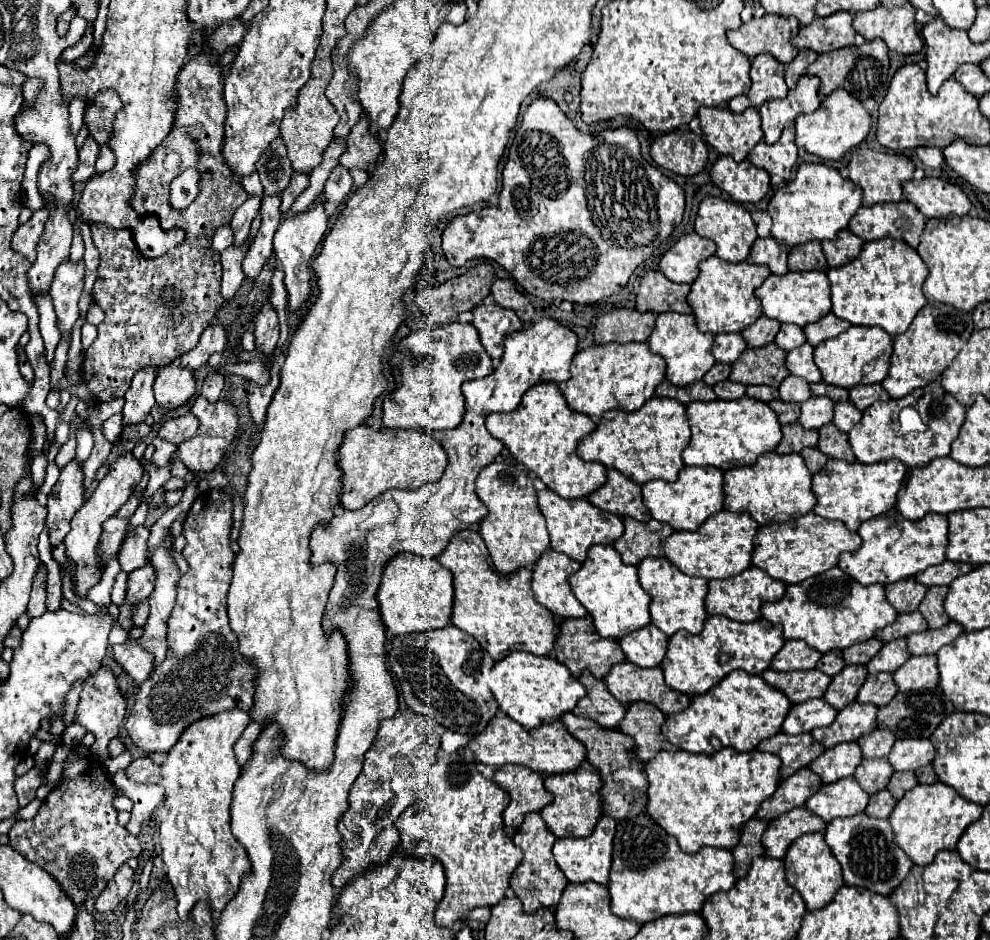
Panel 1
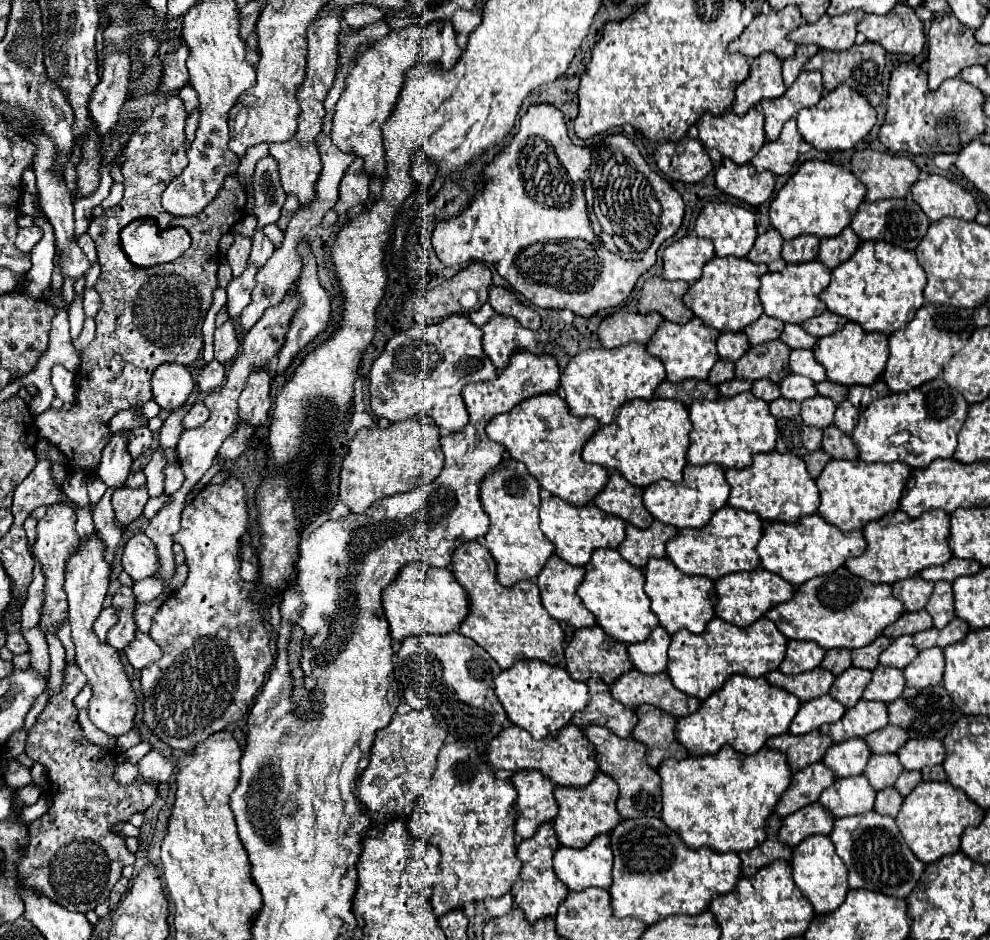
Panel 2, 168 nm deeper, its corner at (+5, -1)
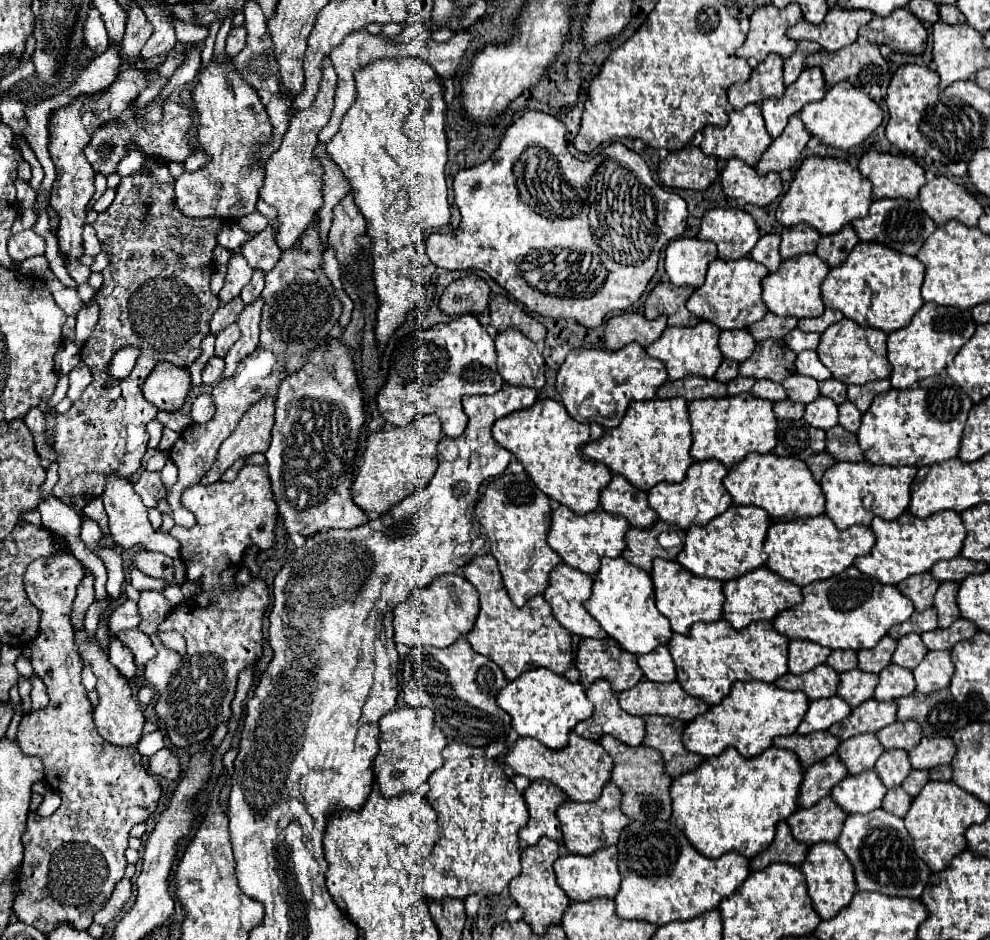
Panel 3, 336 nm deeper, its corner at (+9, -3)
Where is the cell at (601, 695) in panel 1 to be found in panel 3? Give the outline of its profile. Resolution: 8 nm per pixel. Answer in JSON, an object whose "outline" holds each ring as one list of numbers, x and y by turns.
{"outline":[[598,679,586,689,586,697,594,703,594,715,576,725,576,733,586,739,598,741,600,735,612,735,630,747,638,747,646,735,646,723,642,717,626,713,618,705,618,697,608,681]]}

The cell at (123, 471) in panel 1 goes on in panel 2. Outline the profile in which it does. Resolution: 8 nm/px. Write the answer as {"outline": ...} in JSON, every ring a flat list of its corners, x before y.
{"outline":[[96,531,88,539,82,539,80,547,76,547,76,555,68,559,64,591,68,595,68,617,72,625,72,641,76,645,76,663,92,687,88,717,106,735,120,737,134,727,136,695,130,687,130,681,126,677,118,651,106,643,100,643,92,631,92,625,102,611,102,603,108,591,108,579,110,579,110,565,104,559,104,555,106,555,106,545]]}

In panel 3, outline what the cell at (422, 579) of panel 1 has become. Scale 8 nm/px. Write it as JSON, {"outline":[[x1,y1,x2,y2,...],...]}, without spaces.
{"outline":[[440,575,430,587,418,591,410,601,394,609,394,641,408,647,448,647,470,633,480,611,476,587,460,575]]}

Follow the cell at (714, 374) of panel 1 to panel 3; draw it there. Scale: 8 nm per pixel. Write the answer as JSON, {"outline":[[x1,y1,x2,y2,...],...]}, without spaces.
{"outline":[[724,359,722,363,720,363,720,367,718,367,718,371,716,371,716,379,718,381,722,381,722,383,728,383,728,381,732,381,736,375,738,375,738,367,740,367,740,363,736,363,736,361,732,361,732,359]]}

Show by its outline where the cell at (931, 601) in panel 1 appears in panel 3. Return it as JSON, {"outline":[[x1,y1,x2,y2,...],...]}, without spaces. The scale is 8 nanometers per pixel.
{"outline":[[946,581,946,583,940,585,940,589,934,597,934,607,938,611,938,625,940,627,948,627,956,619,960,619,960,609,958,609,958,603,956,603,956,595,958,595,958,583]]}

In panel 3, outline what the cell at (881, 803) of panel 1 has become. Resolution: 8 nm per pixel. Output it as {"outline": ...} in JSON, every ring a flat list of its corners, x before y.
{"outline":[[896,787,896,789,888,789,884,801,882,801,882,807,898,817,904,817,908,813,912,805,912,797,902,789,902,787]]}

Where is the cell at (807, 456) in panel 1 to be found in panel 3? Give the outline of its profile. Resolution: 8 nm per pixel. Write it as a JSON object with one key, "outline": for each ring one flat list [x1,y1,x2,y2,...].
{"outline":[[822,451,822,453,816,453,816,455,808,457,808,459,806,459,806,463,808,463,808,467,812,469,814,479,816,479,816,481,820,481,820,479,822,479,822,475,824,475,824,471,826,471,826,469,830,469,830,467,836,463,836,459,832,459,826,451]]}

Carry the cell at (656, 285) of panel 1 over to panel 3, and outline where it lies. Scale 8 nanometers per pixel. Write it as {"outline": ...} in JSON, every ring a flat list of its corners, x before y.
{"outline":[[658,283,646,299,644,313,646,319,656,319,658,315,668,317,668,325,694,327,700,319,686,309,686,301,692,295,692,287,676,287,672,283]]}

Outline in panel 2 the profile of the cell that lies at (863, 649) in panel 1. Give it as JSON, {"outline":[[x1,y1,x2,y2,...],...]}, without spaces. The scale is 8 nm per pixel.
{"outline":[[880,635,876,641,872,641,870,645,862,647,862,649,854,649,852,651,852,665,854,667,862,667,862,669,874,669,878,665,878,655,890,645,890,641]]}

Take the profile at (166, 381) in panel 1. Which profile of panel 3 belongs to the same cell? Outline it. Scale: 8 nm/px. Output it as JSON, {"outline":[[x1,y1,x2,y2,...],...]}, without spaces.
{"outline":[[158,363,144,383,144,397,158,411,178,411,190,391,190,373,172,363]]}

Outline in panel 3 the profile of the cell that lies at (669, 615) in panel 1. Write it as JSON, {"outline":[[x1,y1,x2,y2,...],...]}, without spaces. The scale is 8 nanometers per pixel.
{"outline":[[656,559,650,575,656,589,656,607,664,617,670,619,674,633,682,633,682,635,688,633,692,623,696,621,702,621,702,623,720,621,722,605,724,605,722,581,696,577,688,573,688,569,684,569,678,561,666,561,666,559]]}

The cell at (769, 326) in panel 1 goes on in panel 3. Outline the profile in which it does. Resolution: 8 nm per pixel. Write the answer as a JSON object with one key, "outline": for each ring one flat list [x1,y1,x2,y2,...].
{"outline":[[766,313,762,321,756,321,748,329,756,341,764,341,764,339,784,339,786,333,790,333,796,325,798,325,796,317,776,317,774,313]]}

